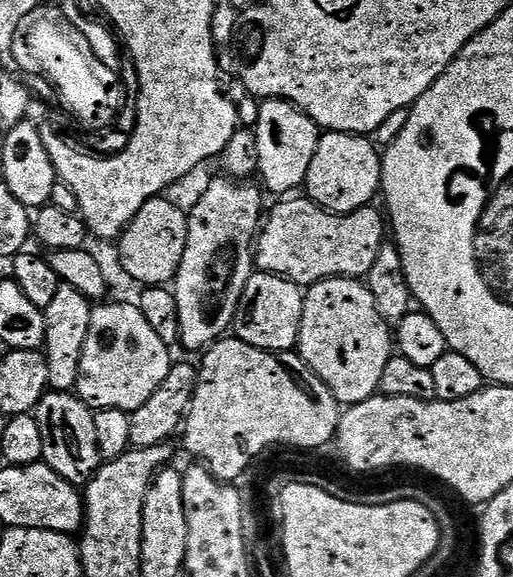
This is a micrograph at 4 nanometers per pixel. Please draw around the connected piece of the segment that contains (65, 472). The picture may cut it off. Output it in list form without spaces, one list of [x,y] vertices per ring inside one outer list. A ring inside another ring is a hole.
[[[49,390],[38,401],[34,414],[38,421],[38,430],[42,432],[43,462],[76,488],[83,488],[102,466],[98,437],[94,437],[93,408],[72,391]]]

